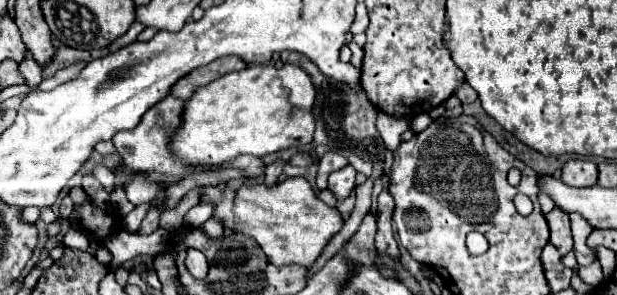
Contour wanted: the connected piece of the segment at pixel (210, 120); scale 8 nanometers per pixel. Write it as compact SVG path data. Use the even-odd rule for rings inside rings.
M249 65L243 71L227 73L221 79L201 87L193 99L185 103L183 123L171 135L171 151L177 159L189 161L191 165L221 165L225 161L233 161L239 155L255 155L263 157L269 153L285 151L295 145L309 145L313 141L315 119L315 87L311 77L297 65Z

